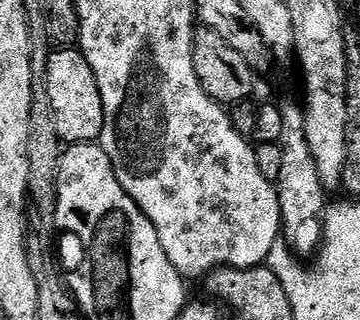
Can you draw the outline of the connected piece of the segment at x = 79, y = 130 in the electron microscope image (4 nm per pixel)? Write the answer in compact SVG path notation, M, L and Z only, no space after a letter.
M78 48L51 51L51 55L47 58L45 81L47 81L45 100L51 109L60 143L98 143L99 134L103 131L101 92L97 88L97 76L93 76L93 68L89 68L83 53Z

